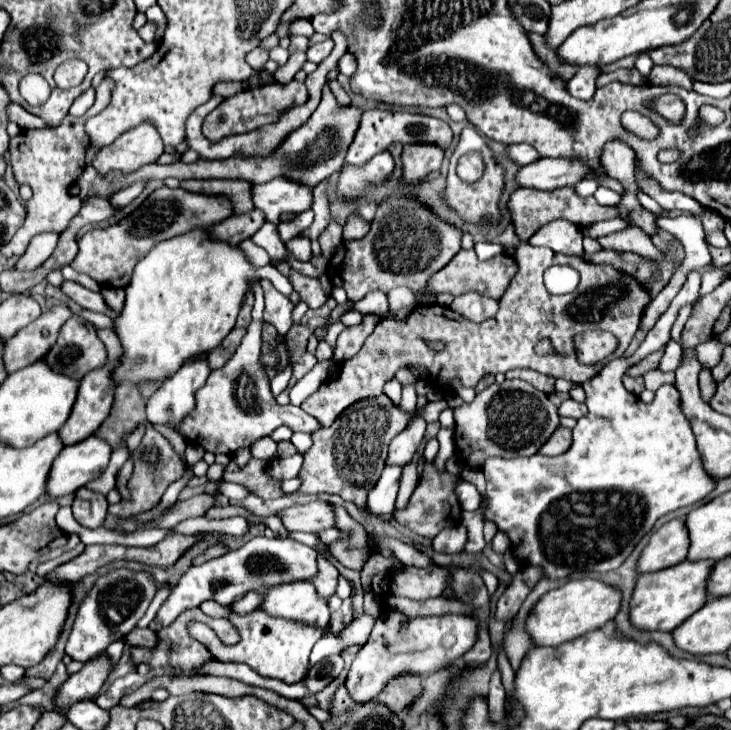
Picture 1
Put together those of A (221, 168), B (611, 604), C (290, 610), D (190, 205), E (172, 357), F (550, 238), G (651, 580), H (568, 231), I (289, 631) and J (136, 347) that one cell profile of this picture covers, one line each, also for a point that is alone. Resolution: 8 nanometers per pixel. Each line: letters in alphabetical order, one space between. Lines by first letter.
A
B
C
D
E J
F H
G
I

